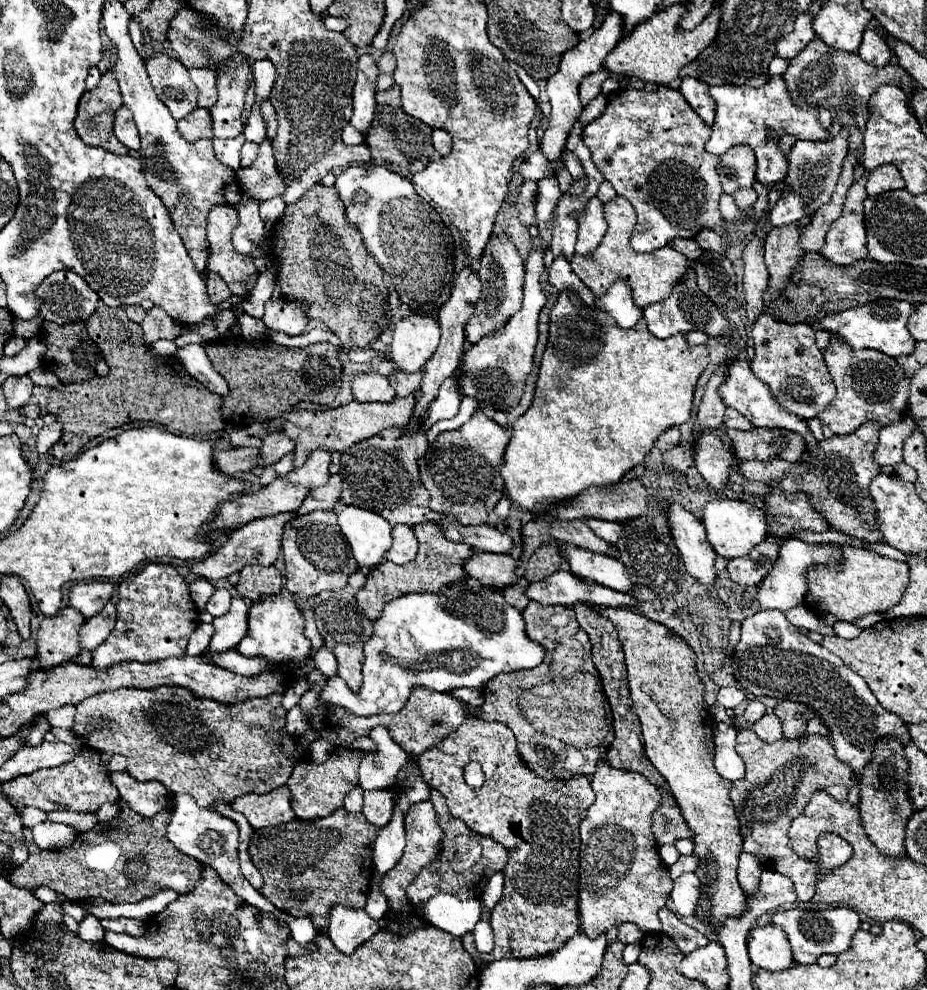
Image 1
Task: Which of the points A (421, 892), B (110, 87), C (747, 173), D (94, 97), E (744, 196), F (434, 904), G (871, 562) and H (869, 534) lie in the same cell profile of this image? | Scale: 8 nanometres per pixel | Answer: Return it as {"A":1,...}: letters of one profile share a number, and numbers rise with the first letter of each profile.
{"A":1,"B":2,"C":3,"D":2,"E":4,"F":5,"G":6,"H":7}

